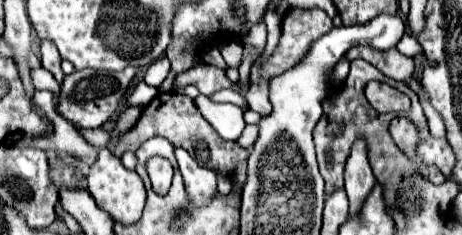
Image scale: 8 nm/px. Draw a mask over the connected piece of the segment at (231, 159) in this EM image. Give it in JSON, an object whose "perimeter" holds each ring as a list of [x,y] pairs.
{"perimeter":[[[160,92],[142,112],[140,120],[136,122],[136,126],[122,134],[114,154],[120,158],[124,152],[136,152],[138,146],[142,142],[146,142],[148,138],[154,136],[162,136],[166,140],[170,140],[174,146],[184,148],[200,166],[212,170],[212,172],[220,172],[224,176],[230,176],[234,172],[234,168],[248,158],[248,152],[238,144],[238,142],[228,142],[222,140],[218,136],[218,132],[210,126],[210,122],[200,114],[200,110],[196,108],[194,100],[190,96],[184,94],[176,94],[176,92]]]}

